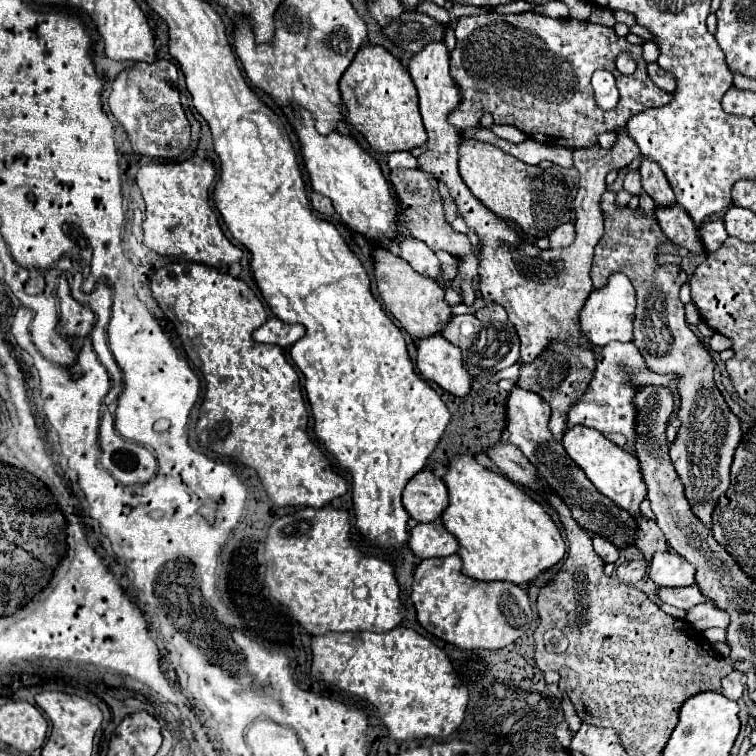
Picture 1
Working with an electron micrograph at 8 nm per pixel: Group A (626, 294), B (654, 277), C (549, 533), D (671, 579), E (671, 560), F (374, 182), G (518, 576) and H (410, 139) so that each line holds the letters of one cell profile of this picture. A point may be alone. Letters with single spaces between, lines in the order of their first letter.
A
B
C G
D E
F
H

